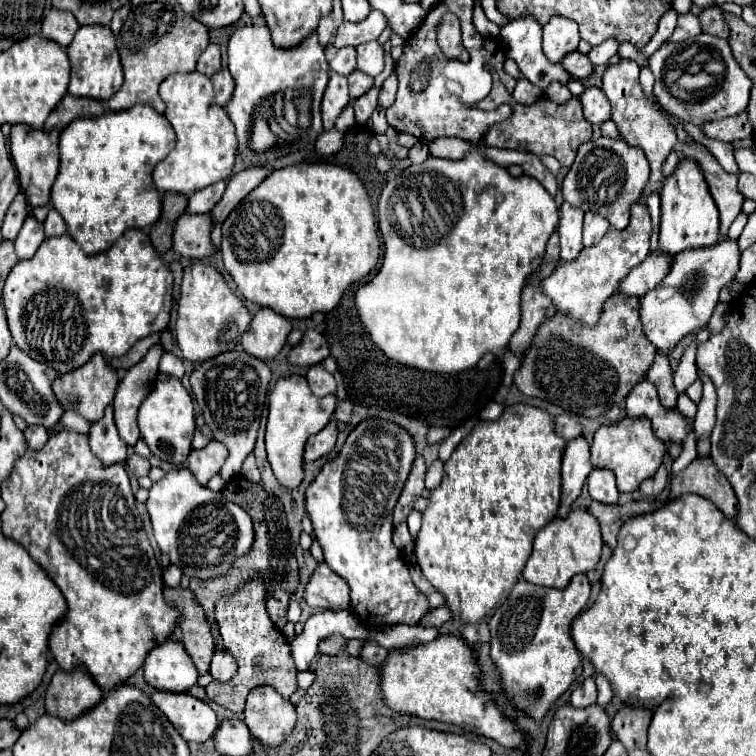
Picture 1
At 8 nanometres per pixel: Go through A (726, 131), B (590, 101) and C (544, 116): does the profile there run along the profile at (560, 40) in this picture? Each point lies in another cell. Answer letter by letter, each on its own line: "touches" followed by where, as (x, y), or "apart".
A: apart
B: apart
C: apart

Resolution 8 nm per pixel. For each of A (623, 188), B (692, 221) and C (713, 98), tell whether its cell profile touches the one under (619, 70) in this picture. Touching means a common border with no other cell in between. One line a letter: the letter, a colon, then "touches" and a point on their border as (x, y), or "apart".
A: touches (647, 162)
B: touches (661, 184)
C: touches (659, 101)

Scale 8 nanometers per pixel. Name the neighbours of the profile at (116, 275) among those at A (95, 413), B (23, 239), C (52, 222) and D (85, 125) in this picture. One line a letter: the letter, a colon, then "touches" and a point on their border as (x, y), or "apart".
A: touches (86, 361)
B: touches (35, 252)
C: touches (56, 236)
D: touches (106, 249)

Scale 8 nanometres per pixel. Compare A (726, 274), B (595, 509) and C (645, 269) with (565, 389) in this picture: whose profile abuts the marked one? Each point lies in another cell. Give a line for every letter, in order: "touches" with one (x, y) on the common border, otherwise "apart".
A: touches (643, 328)
B: apart
C: touches (628, 295)

